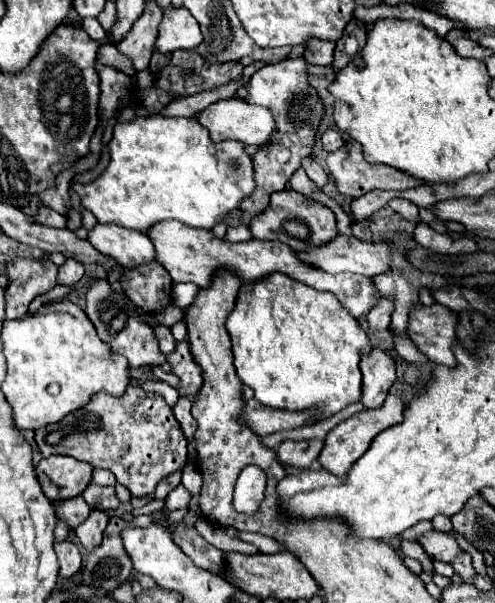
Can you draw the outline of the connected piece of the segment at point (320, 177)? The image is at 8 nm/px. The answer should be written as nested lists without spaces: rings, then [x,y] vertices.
[[[306,156],[306,158],[302,158],[302,162],[300,162],[300,166],[306,170],[306,174],[310,176],[310,180],[314,180],[320,188],[326,184],[326,180],[328,180],[328,176],[326,176],[326,172],[324,172],[324,168],[312,158],[312,156]]]

